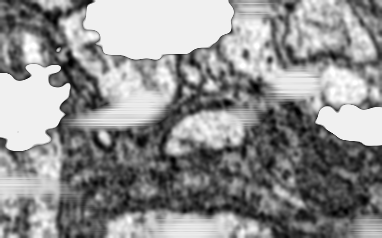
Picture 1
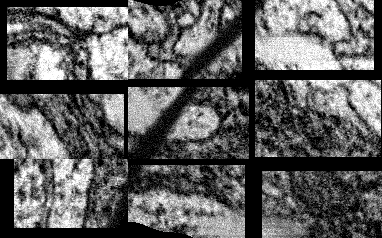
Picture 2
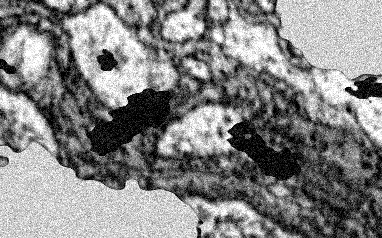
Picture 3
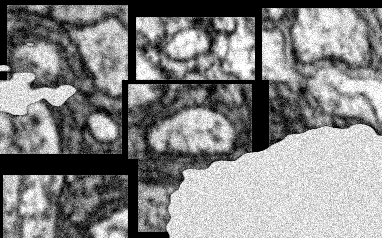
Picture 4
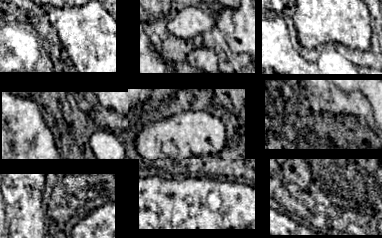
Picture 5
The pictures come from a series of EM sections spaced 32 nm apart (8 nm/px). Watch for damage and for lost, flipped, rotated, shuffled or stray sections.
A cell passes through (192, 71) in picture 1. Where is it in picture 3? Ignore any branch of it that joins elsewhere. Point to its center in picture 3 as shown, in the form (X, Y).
(197, 69)

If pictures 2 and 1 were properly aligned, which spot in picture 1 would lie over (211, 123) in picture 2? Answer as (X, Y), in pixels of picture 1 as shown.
(236, 127)

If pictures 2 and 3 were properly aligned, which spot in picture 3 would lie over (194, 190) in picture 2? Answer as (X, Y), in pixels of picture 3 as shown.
(225, 199)

